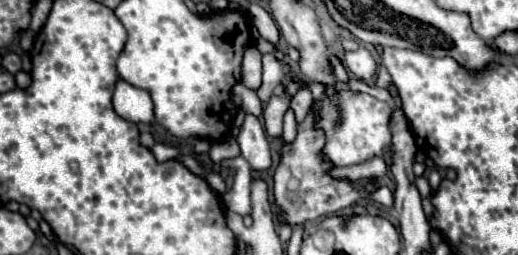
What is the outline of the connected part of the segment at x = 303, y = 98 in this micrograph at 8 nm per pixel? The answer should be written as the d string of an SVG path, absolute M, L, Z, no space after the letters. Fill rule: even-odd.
M308 87L299 90L293 95L290 107L294 111L297 124L300 124L304 120L313 100L313 95Z

